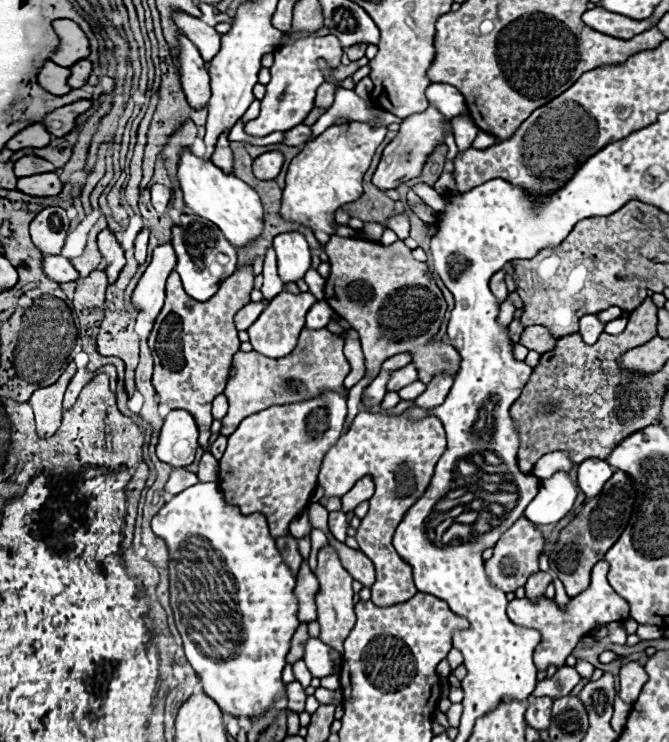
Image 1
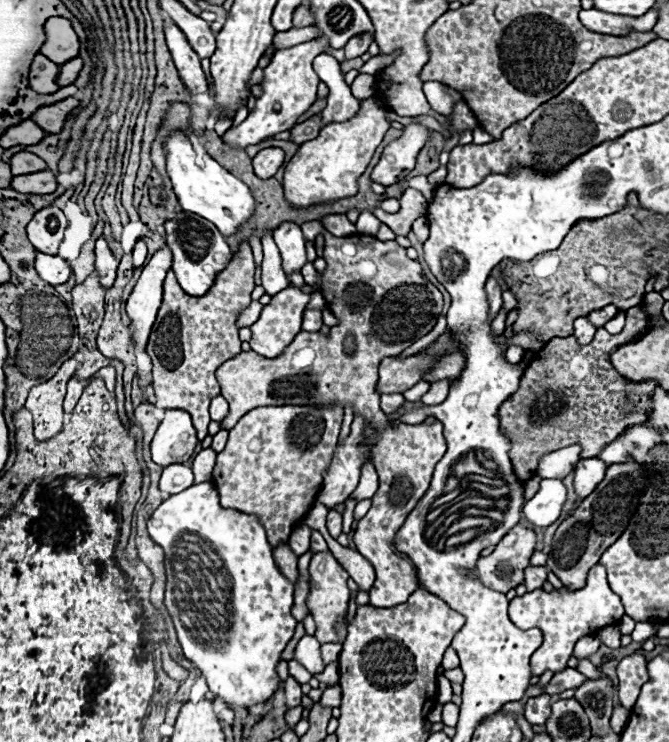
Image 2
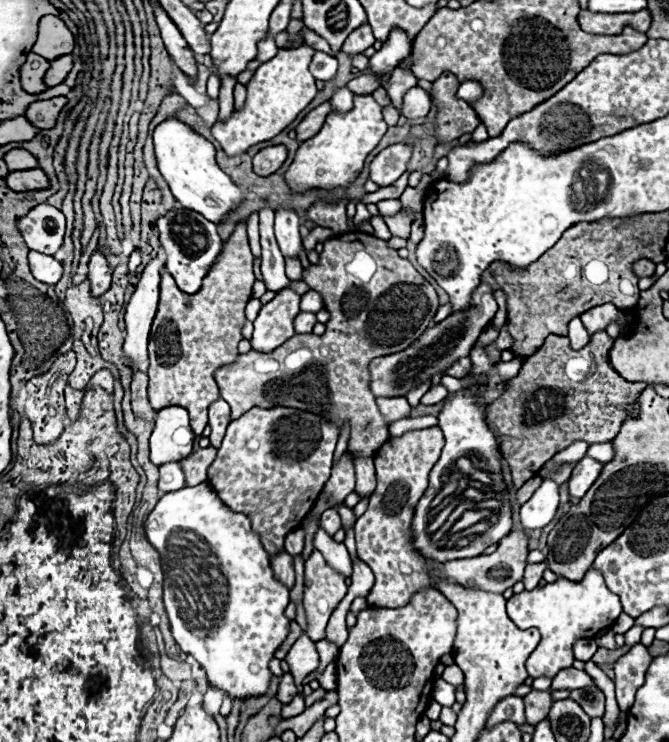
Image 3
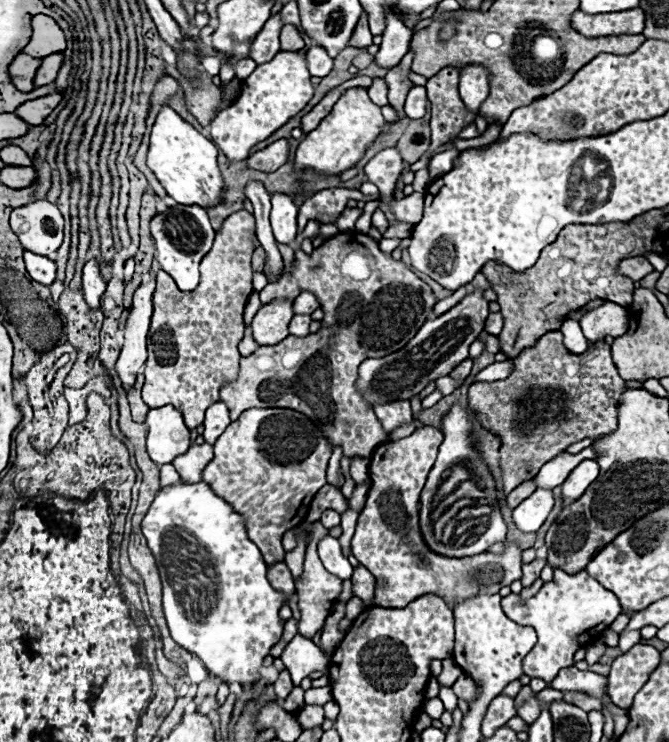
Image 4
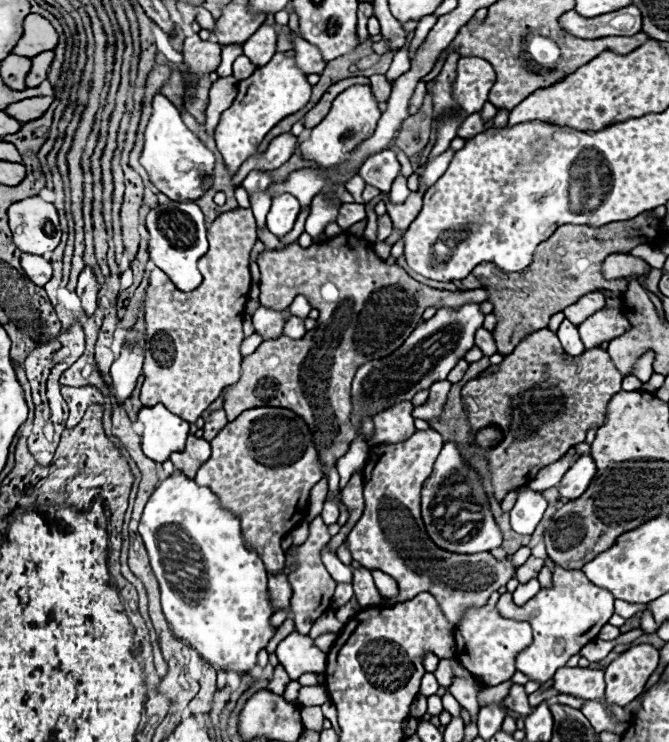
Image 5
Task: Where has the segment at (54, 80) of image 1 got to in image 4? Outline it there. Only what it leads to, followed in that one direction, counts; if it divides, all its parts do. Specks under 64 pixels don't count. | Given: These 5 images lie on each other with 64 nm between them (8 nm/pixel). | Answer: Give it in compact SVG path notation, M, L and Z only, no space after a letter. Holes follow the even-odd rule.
M18 54L14 58L14 62L10 64L10 78L14 82L14 86L22 92L30 92L34 90L34 76L40 68L42 60L40 58L32 58L32 56L26 56L26 54Z

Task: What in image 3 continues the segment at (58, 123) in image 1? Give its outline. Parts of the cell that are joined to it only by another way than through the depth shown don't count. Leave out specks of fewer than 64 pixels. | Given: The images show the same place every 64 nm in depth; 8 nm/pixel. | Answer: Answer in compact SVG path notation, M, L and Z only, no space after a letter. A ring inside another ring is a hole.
M66 96L60 98L52 98L52 100L40 100L30 104L30 108L26 110L26 118L36 126L36 128L54 128L60 110L68 104Z

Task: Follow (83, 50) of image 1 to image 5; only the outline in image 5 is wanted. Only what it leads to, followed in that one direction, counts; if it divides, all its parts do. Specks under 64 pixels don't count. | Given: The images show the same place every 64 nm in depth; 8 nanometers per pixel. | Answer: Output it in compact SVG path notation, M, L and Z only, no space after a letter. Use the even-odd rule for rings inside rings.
M30 14L24 20L24 36L14 48L14 54L32 58L42 52L54 50L58 42L60 40L58 40L58 32L54 30L54 26L40 14Z

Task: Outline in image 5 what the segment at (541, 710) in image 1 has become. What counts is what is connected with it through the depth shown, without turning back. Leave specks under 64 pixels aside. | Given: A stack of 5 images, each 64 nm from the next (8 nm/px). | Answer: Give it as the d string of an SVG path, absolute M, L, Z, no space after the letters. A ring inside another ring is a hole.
M514 684L514 686L512 686L510 696L504 698L504 702L506 702L506 706L508 706L510 710L518 712L522 718L530 716L530 712L534 710L534 708L528 704L528 694L526 694L524 686L520 686L520 684Z

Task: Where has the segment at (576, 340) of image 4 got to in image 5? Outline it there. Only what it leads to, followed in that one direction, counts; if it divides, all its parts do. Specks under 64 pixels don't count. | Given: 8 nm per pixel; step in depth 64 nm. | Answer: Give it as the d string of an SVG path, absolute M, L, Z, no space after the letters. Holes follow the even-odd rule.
M564 320L564 322L560 324L560 328L558 328L558 338L560 338L560 342L562 342L562 348L564 348L566 354L570 354L570 356L580 356L580 354L586 350L584 344L582 344L582 340L580 340L580 334L578 334L576 324L572 324L570 320Z

